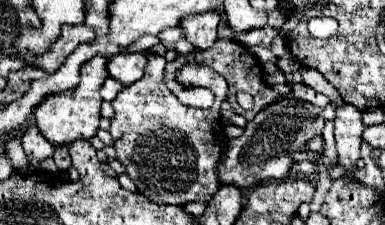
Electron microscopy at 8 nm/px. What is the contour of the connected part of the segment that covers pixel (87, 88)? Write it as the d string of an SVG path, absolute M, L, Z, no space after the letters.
M95 56L93 60L85 62L81 66L81 82L71 92L61 92L57 96L49 96L43 104L35 108L35 124L39 126L41 134L53 144L53 146L67 146L73 144L73 140L89 140L99 130L99 108L101 108L101 96L99 88L103 80L107 78L107 60L101 56Z

